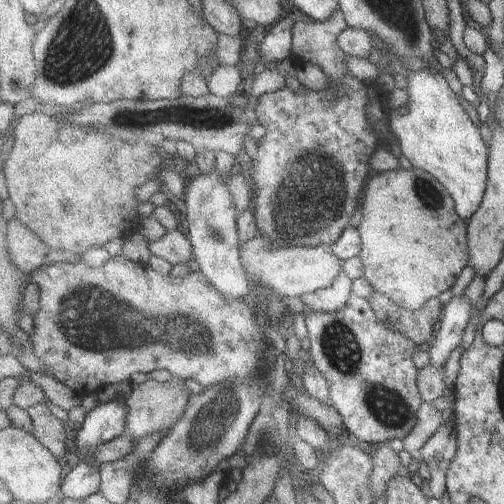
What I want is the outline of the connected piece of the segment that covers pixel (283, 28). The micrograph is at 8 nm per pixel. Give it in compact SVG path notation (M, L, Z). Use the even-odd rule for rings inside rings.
M285 16L269 28L262 46L263 56L269 62L269 66L274 68L293 56L294 24L291 18Z

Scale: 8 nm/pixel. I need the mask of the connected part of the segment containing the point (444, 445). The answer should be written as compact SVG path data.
M451 418L437 429L417 455L417 463L423 461L431 472L429 487L437 499L448 490L446 474L458 451L457 439L456 422Z

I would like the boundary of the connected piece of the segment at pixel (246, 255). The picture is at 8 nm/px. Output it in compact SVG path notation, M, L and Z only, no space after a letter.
M257 235L240 245L242 263L256 287L267 287L284 299L329 288L343 270L343 262L335 253L321 247L275 247L267 237Z

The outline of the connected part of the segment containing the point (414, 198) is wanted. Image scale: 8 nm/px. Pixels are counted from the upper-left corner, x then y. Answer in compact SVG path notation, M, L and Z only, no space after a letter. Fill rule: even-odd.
M414 167L411 170L400 168L398 171L383 171L382 173L373 172L367 179L360 204L359 211L362 214L362 220L357 226L357 230L360 232L362 240L362 251L359 257L364 265L363 276L375 290L382 292L385 296L388 296L403 308L409 309L410 311L421 310L428 300L438 297L439 295L442 295L443 292L448 291L453 284L457 282L457 278L461 276L461 272L465 270L465 266L470 264L468 227L465 227L465 222L463 222L461 216L457 214L455 201L449 192L447 192L445 185L441 184L441 181L437 180L436 176L429 174L427 171Z

